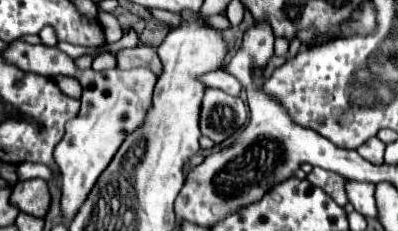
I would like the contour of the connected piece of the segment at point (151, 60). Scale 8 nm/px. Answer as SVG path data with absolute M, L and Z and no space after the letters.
M142 45L136 49L122 49L116 53L116 61L118 61L118 69L128 69L128 67L152 67L152 71L156 71L156 75L160 75L160 59L156 55L154 49Z

